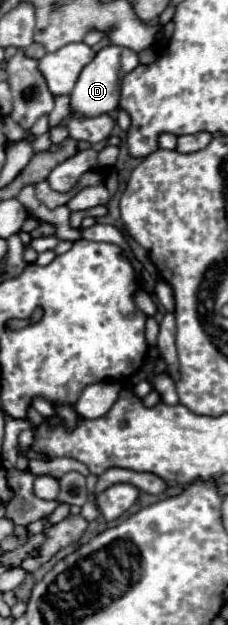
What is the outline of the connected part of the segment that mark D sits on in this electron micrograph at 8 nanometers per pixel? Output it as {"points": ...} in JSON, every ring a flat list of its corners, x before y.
{"points":[[105,46,101,48,95,58,81,70,79,80,71,92,71,110,81,112,83,116,101,116,103,112,109,114,119,106,119,94,121,94,121,80,125,74,129,74,139,64,139,58,133,50,127,50,123,46]]}

